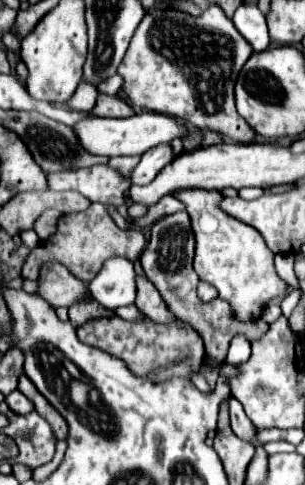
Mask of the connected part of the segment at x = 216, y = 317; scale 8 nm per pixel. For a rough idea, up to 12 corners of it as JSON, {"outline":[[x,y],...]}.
{"outline":[[185,211],[153,223],[139,261],[181,321],[221,365],[237,333],[263,321],[235,319],[229,303],[199,301],[195,235]]}

